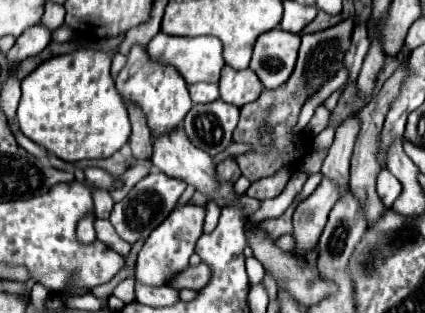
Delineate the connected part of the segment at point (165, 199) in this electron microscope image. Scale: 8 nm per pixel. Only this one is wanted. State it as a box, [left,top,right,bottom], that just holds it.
[109,172,187,245]

